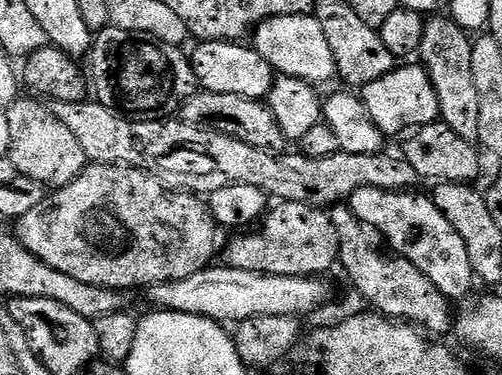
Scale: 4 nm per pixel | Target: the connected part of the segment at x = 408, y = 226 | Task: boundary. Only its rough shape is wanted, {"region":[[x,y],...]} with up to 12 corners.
{"region":[[362,187],[351,212],[446,299],[477,283],[430,194]]}

